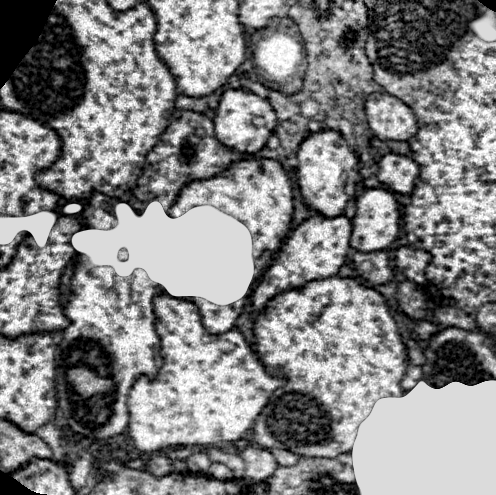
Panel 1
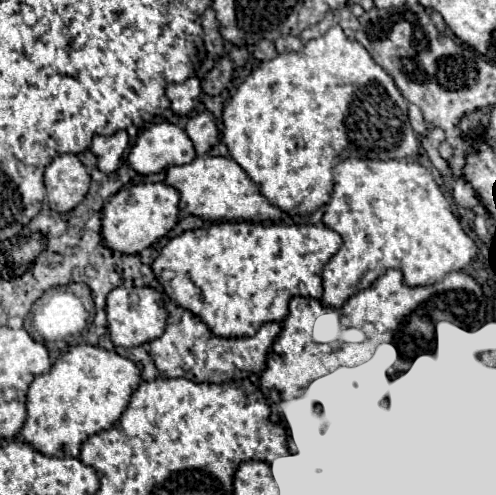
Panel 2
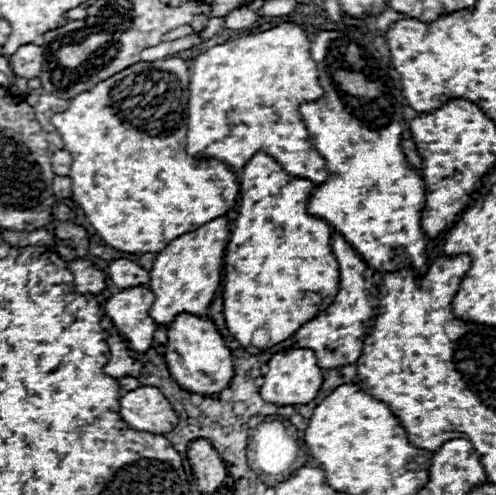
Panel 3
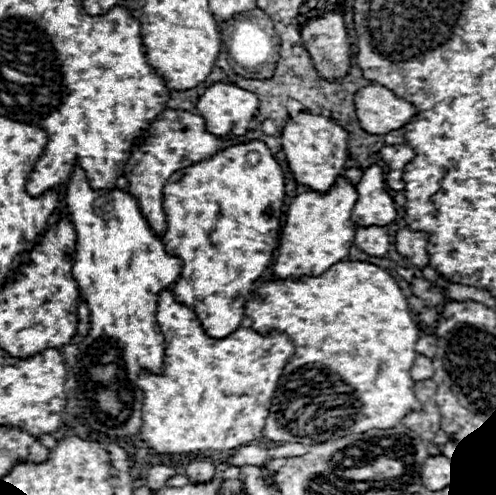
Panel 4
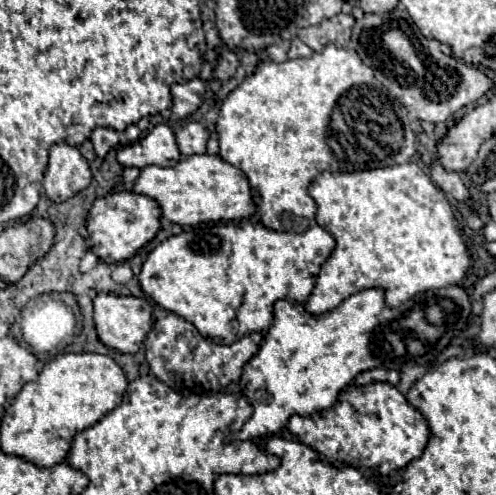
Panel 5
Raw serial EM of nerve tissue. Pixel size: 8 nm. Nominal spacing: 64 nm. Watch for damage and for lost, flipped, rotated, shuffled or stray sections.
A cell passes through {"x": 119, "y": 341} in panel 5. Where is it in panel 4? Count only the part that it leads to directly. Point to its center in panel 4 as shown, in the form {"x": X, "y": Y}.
{"x": 227, "y": 108}

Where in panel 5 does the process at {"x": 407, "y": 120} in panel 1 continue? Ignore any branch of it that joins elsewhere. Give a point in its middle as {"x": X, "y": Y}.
{"x": 68, "y": 174}

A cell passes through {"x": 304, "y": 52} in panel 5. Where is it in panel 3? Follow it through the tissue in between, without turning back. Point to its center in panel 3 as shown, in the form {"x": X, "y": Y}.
{"x": 62, "y": 165}

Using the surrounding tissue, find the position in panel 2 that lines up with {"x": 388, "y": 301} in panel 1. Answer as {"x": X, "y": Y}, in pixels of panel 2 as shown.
{"x": 227, "y": 99}

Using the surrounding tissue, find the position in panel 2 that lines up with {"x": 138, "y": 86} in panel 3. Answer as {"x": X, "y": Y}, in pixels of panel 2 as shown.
{"x": 383, "y": 110}

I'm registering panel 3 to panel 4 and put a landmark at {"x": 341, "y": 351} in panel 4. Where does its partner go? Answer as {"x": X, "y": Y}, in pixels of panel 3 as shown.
{"x": 143, "y": 161}

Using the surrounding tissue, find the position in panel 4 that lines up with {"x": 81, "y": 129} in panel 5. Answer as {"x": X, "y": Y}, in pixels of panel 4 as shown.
{"x": 420, "y": 140}

